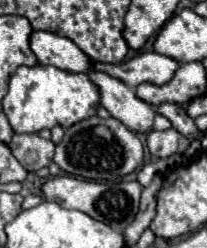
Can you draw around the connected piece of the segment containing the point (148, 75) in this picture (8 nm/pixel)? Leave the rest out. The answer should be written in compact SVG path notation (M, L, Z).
M140 52L132 60L116 64L116 66L94 62L94 68L108 72L110 76L136 88L144 82L156 84L156 86L168 84L168 80L172 80L172 76L176 74L176 68L180 68L180 64L174 58L158 54L158 52Z

